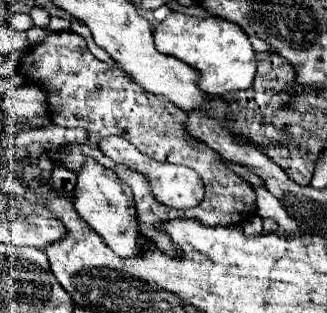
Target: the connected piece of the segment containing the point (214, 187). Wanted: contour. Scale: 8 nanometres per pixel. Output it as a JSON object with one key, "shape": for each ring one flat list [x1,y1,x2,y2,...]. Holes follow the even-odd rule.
{"shape":[[53,31,45,37,45,41,33,45,27,49,27,53,23,55,21,61,17,61,17,73,23,81,33,81,35,85,39,85,47,99,49,99,49,117,55,125,61,125,61,127,79,127,79,129,85,129,87,131,87,141,85,143,69,143,69,145,63,145,61,149,57,149,59,153,59,165,63,165,65,169,71,169,75,173,81,171,83,163,87,157,95,159,97,163,101,163,103,167,115,171,119,175,119,179,123,179,131,189,133,189,133,199,135,199,135,209,137,209,137,215,139,215,139,229,141,233,151,239,155,243,157,249,161,249,165,255,169,257,183,257,183,251,173,243,173,239,165,233,165,231,157,231,153,225,157,223,165,223,165,221,171,221,171,219,197,219,205,225,243,225,245,221,249,221,251,217,255,217,257,213,257,203,255,203,255,191,251,187,251,183,247,183,245,177,237,175,231,165,227,161,221,159,221,155,217,151,213,151,211,147,207,147,207,143,203,141,197,141,197,143,189,143,187,141,187,129,185,129,185,123,187,123,187,113,185,111,179,111,179,107,175,107,173,103,167,101,163,97,155,97,147,91,141,91,131,79,127,79,127,75,123,75,123,71,119,69,111,69,109,63,103,63,99,61,89,49,87,49,87,43,81,35,73,33,73,31],[109,135,119,135,123,139,127,139,129,143,133,143,141,153,145,153,147,157,153,157,161,163,175,163,175,165,187,165,191,169,195,169,199,173,199,177,203,179,205,183,205,199,203,203,199,203,197,207,193,209,169,209,167,205,161,205,159,201,153,201,153,191,151,191,151,183,145,175,137,173,135,169,127,167,127,165,119,165,115,163,113,159,109,159,107,155,103,155,103,151,99,149,99,141,109,137]]}

